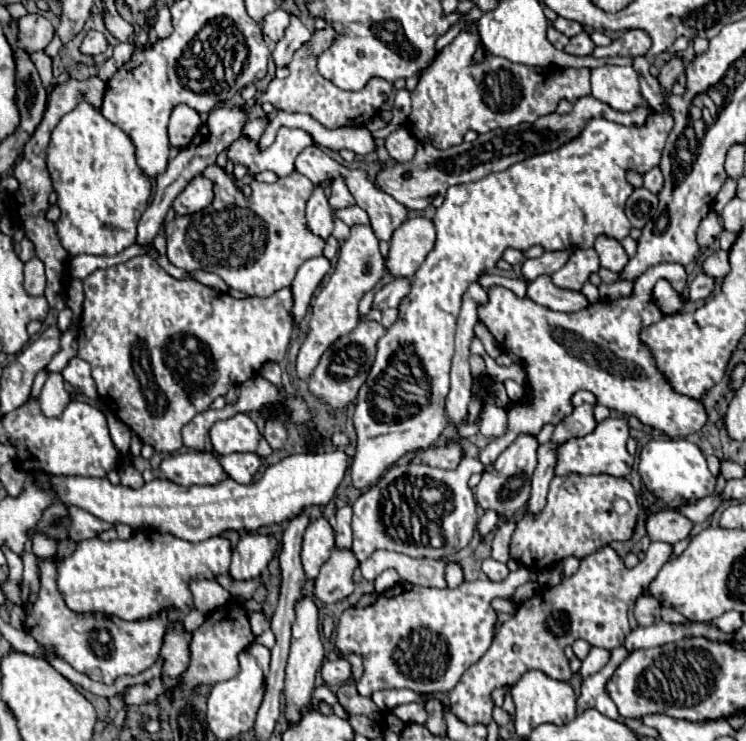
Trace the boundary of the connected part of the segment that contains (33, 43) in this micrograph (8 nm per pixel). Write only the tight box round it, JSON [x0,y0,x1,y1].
[18,14,54,54]

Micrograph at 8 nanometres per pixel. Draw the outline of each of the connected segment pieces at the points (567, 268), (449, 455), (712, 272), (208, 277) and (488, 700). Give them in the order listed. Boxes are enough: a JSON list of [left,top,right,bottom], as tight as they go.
[[552,248,600,290],[414,444,462,468],[704,250,730,278],[192,270,228,292],[450,542,670,724]]

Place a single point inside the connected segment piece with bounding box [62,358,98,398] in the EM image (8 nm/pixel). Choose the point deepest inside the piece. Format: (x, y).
(77, 372)

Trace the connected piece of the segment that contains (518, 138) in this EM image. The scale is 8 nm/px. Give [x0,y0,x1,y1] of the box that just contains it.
[376,96,648,210]

